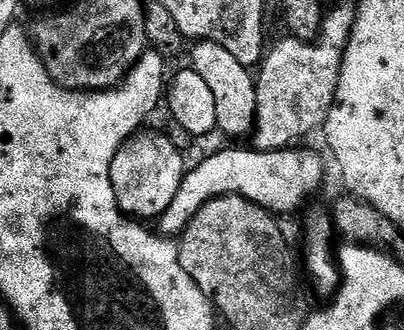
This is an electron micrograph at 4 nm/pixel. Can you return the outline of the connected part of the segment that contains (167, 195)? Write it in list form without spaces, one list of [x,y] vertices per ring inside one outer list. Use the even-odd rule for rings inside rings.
[[[141,129],[132,138],[126,140],[120,146],[120,151],[112,162],[112,184],[114,185],[114,197],[118,205],[124,210],[125,215],[137,221],[156,221],[178,194],[179,186],[182,185],[186,174],[185,152],[179,151],[170,141],[170,137],[163,130],[148,131]]]

